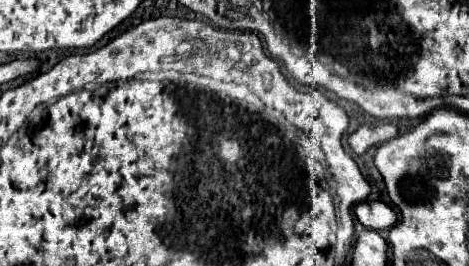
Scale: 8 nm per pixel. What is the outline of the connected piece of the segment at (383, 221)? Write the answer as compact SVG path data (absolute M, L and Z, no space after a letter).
M365 201L355 207L355 215L361 221L361 225L381 231L391 229L397 223L397 213L383 201Z

